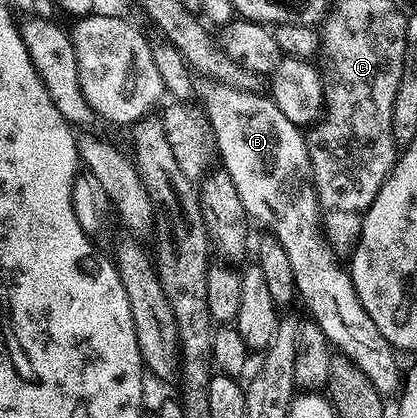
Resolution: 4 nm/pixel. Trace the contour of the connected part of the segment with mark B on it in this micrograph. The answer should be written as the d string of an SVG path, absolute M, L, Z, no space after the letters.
M196 78L193 83L193 95L207 113L207 120L215 134L215 150L222 170L233 181L237 188L237 197L241 197L241 205L248 216L251 215L264 227L264 232L270 233L285 249L289 257L289 265L293 265L293 277L298 298L303 299L307 306L306 314L315 320L315 324L325 333L328 343L342 358L352 359L373 381L373 389L377 389L384 397L394 396L401 387L401 367L395 360L396 348L373 325L373 317L365 313L355 286L346 266L335 260L336 248L331 246L331 240L325 234L323 220L319 209L319 195L315 192L315 178L311 175L311 158L307 148L304 132L296 123L289 121L281 109L266 94L251 91L237 91L227 85L221 85L212 79Z

